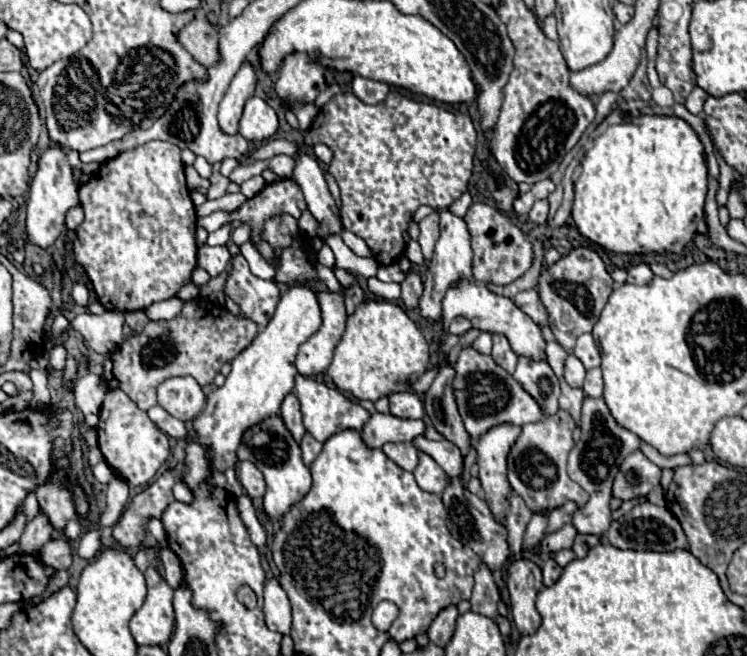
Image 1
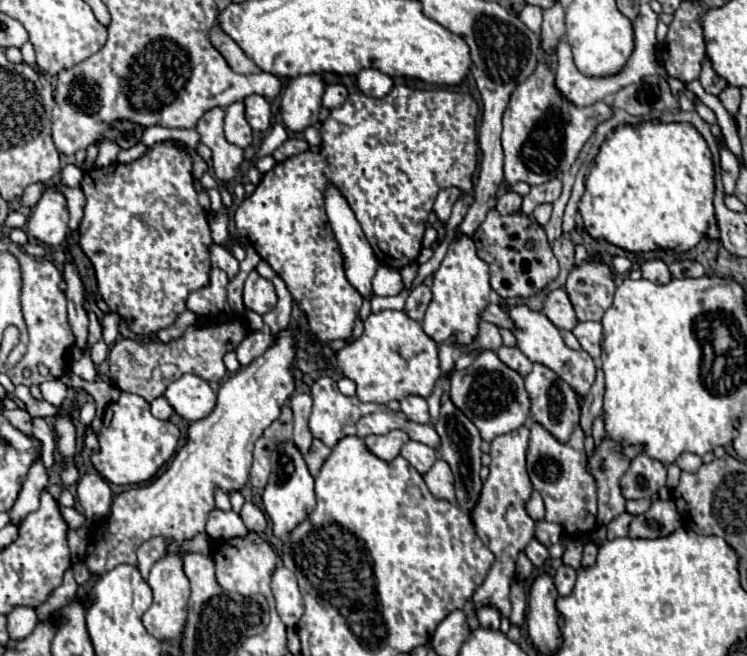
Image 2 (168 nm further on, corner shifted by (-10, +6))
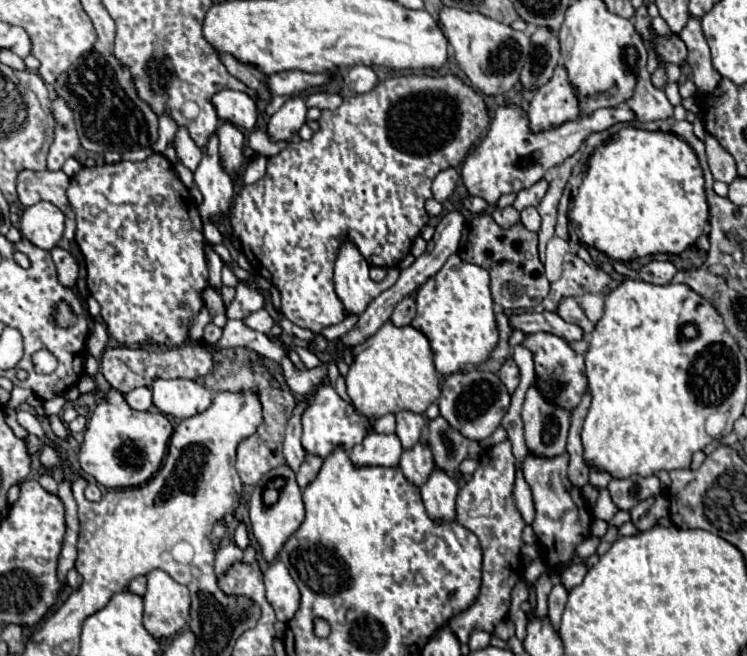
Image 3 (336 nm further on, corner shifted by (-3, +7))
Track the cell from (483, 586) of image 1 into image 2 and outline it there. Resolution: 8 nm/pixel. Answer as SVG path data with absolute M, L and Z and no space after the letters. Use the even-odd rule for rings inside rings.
M486 604L478 610L478 620L480 620L480 626L484 626L484 628L498 628L500 626L500 610Z

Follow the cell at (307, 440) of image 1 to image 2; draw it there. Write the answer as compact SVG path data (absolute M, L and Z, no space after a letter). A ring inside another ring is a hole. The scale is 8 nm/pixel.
M314 440L312 442L312 446L310 446L310 452L306 454L306 464L308 464L308 468L310 468L310 472L312 472L312 476L316 476L318 472L320 472L320 466L324 464L324 460L330 456L330 448L322 442L322 440Z

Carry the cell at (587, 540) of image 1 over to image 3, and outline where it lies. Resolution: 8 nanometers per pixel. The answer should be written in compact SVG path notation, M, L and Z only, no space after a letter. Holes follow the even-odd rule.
M583 563L571 565L567 571L561 573L561 585L563 585L567 591L571 591L575 585L579 585L579 583L583 581L585 573L587 573L587 567L585 567Z

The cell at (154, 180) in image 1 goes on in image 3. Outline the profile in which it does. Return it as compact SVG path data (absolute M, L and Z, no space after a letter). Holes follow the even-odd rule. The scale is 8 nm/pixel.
M153 153L143 163L131 163L131 161L119 161L115 165L95 165L95 167L81 167L75 177L71 177L71 185L67 189L67 197L71 203L71 209L77 215L77 233L75 241L79 243L85 263L87 263L87 287L91 295L101 305L101 317L107 325L109 335L119 341L121 345L139 345L139 343L159 343L167 347L179 347L183 343L189 343L189 329L193 325L193 319L203 307L203 291L209 287L207 283L207 259L205 259L205 237L203 237L203 223L197 211L197 205L189 197L189 189L181 183L177 173L173 171L173 165L159 153ZM185 301L187 309L179 309L177 303Z

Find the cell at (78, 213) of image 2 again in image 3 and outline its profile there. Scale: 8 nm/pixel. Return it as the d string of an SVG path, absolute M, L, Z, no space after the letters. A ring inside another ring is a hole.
M23 169L17 175L17 193L21 195L21 203L25 207L31 207L41 199L41 201L49 201L49 203L57 205L67 215L63 236L68 240L73 240L76 221L75 213L69 207L69 201L67 201L67 195L65 195L67 187L69 187L69 177L63 171L51 173L51 171Z

